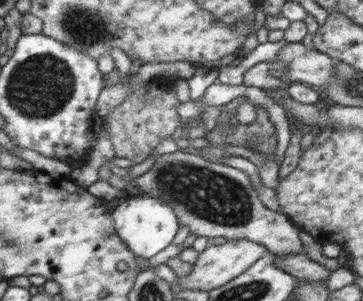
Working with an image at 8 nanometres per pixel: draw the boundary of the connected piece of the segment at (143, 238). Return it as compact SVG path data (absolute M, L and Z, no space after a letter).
M134 196L123 198L113 210L114 228L118 236L126 243L126 248L136 257L150 258L160 252L176 234L176 218L174 211L164 200L152 196Z

